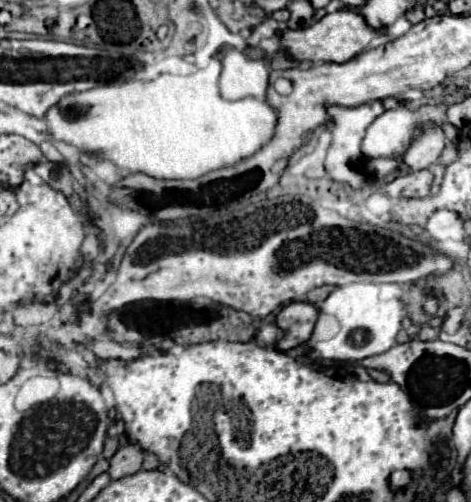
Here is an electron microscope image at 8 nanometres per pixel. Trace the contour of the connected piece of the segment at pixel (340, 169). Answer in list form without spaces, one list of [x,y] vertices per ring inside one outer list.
[[[386,97],[386,99],[376,99],[358,107],[342,107],[342,105],[326,105],[326,113],[330,115],[334,127],[332,127],[332,143],[326,153],[326,171],[328,175],[344,185],[350,185],[354,191],[366,189],[372,181],[380,177],[388,177],[390,173],[400,169],[400,159],[398,157],[386,157],[386,159],[366,159],[362,155],[362,139],[366,133],[366,127],[382,115],[382,111],[388,111],[390,107],[400,107],[400,99],[396,97]]]

